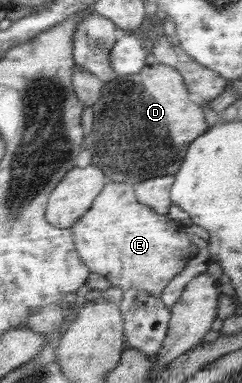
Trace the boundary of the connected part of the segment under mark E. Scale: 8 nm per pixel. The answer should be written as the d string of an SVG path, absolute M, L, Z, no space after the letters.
M108 183L110 185L103 188L91 209L70 229L76 231L75 247L80 247L83 262L91 268L92 273L102 274L112 287L119 287L123 292L131 288L140 289L160 299L164 291L176 283L176 275L180 275L180 271L188 271L188 263L192 263L192 259L200 259L198 247L190 241L192 231L188 231L189 223L168 218L147 204L136 201L132 184Z

